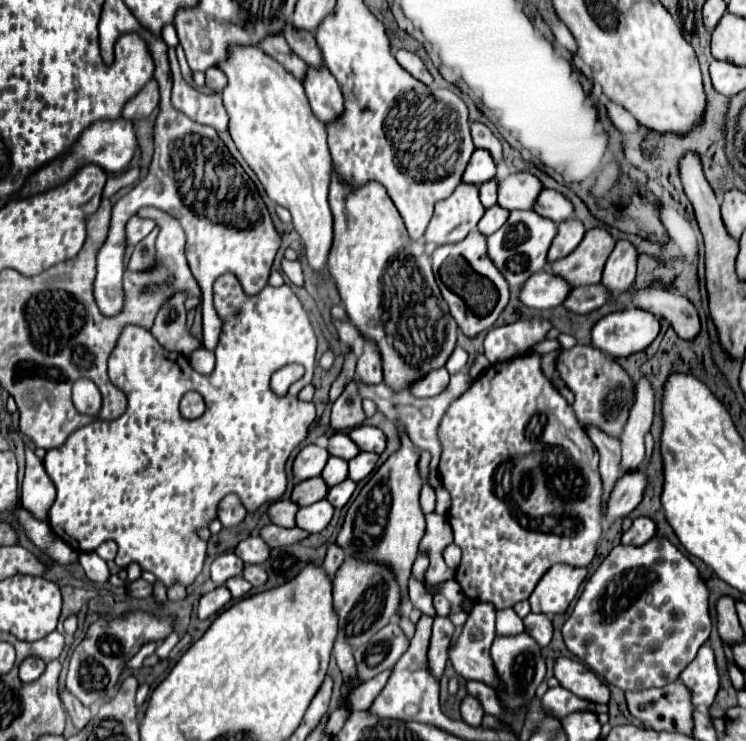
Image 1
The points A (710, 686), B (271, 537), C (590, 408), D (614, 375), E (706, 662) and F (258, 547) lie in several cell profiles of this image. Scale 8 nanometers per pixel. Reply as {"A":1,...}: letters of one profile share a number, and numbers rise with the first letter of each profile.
{"A":1,"B":2,"C":3,"D":3,"E":1,"F":4}

